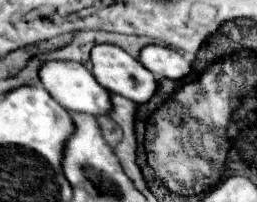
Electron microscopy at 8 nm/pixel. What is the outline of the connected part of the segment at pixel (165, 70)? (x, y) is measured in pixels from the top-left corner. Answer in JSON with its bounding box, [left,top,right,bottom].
[139,46,189,80]

